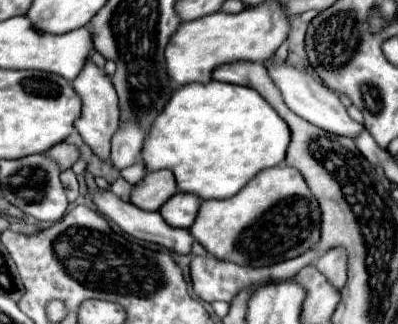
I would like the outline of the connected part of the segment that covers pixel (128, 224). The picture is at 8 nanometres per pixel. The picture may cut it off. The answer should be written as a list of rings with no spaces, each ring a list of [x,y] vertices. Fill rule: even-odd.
[[[98,191],[98,193],[92,193],[92,201],[94,205],[100,209],[102,215],[106,215],[108,219],[112,219],[122,231],[126,231],[128,235],[132,235],[134,239],[142,239],[142,241],[152,241],[152,243],[158,243],[174,253],[180,253],[180,255],[186,255],[190,253],[192,249],[192,243],[194,243],[194,237],[186,231],[186,229],[176,229],[176,227],[170,227],[160,213],[156,211],[144,211],[144,209],[138,209],[136,205],[132,203],[124,203],[122,199],[118,199],[112,191]]]

